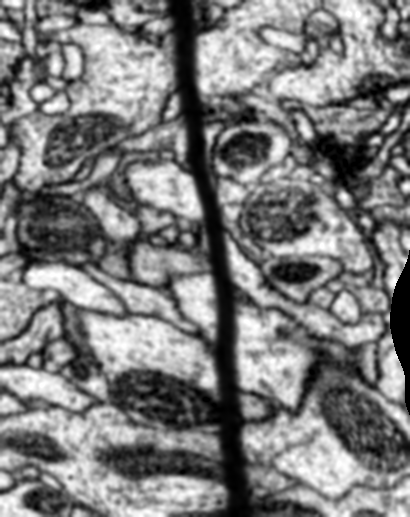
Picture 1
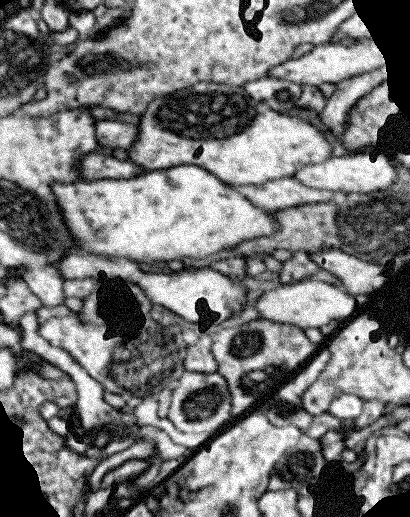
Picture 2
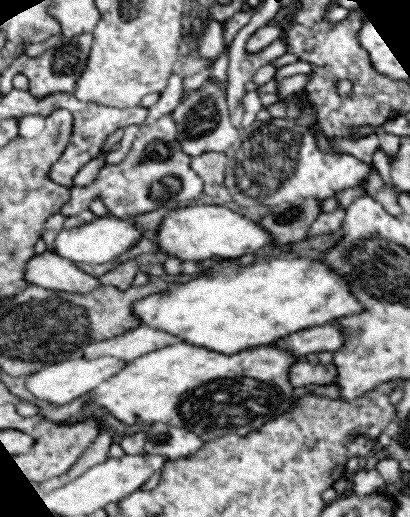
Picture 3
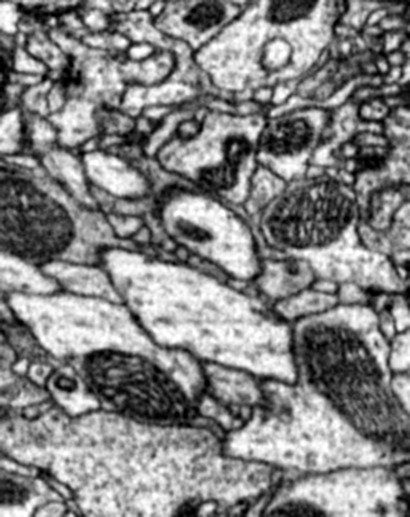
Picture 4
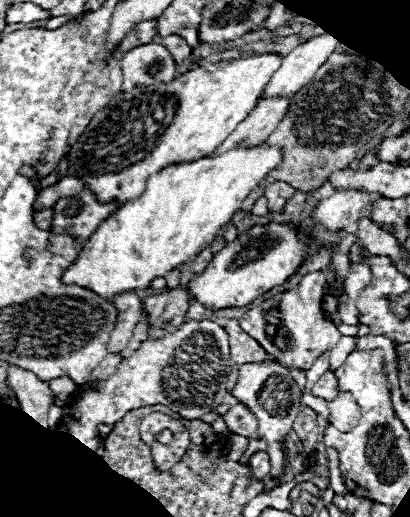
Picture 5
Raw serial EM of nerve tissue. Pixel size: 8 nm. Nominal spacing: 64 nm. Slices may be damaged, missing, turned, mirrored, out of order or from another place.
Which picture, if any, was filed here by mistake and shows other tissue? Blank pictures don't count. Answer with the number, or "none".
none

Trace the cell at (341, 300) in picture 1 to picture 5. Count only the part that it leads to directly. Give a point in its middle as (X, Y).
(15, 307)

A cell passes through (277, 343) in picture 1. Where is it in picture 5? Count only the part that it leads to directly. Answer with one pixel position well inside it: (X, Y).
(184, 206)

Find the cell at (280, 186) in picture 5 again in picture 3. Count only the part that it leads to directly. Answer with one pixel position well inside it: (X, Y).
(121, 277)

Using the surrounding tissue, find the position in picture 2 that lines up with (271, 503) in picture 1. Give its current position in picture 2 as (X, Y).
(23, 88)

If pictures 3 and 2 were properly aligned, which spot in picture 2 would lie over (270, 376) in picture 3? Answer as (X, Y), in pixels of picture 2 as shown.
(166, 139)

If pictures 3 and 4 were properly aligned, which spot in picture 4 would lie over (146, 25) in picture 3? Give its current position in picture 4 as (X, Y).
(292, 34)

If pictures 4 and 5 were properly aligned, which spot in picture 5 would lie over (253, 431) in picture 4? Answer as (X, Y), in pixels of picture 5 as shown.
(22, 221)

